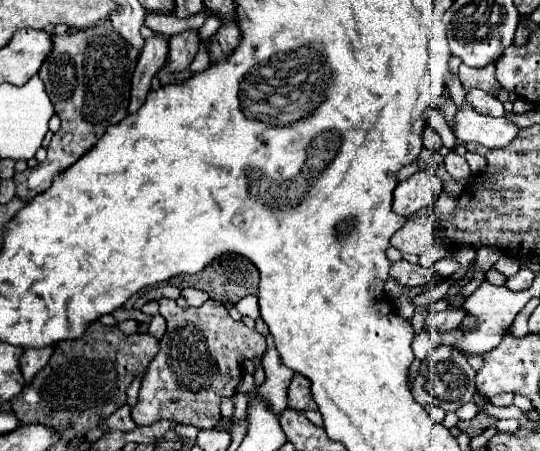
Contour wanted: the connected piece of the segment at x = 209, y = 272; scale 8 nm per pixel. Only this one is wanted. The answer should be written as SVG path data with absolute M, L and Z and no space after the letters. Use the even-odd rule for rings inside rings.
M225 254L220 260L206 266L206 270L202 270L200 274L174 276L170 284L178 288L200 288L206 290L214 300L220 300L224 304L236 304L244 296L258 292L258 270L254 264L240 256Z

